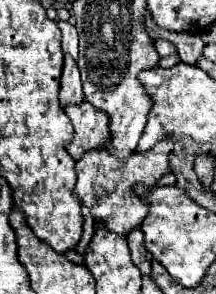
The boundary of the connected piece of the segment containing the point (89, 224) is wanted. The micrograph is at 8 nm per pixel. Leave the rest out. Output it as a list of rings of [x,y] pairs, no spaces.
[[[83,206],[83,216],[85,216],[83,236],[81,236],[79,244],[77,244],[77,254],[79,254],[79,256],[85,254],[85,248],[89,246],[89,242],[91,242],[91,238],[93,238],[93,234],[95,234],[95,222],[93,222],[93,216],[91,216],[91,212],[89,212],[85,206]]]

